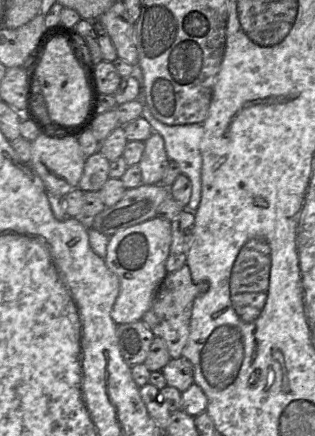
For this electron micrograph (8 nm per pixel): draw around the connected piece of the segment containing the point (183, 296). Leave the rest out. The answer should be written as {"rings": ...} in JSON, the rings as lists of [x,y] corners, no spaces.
{"rings":[[[185,264],[177,271],[166,274],[156,291],[150,308],[141,320],[155,337],[161,338],[165,342],[171,359],[182,357],[182,351],[189,338],[193,304],[199,294],[197,284],[192,280],[190,269]]]}

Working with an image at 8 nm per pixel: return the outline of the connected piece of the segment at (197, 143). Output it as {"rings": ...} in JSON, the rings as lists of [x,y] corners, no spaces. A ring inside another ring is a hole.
{"rings":[[[139,65],[133,66],[132,74],[139,82],[139,95],[137,100],[142,105],[142,117],[151,125],[153,132],[160,134],[163,137],[165,150],[169,160],[174,160],[178,163],[181,173],[185,174],[192,184],[192,193],[187,209],[195,211],[201,201],[201,169],[202,169],[202,155],[201,155],[201,140],[203,138],[202,124],[185,124],[185,125],[166,125],[158,121],[151,113],[146,104],[143,74]]]}

